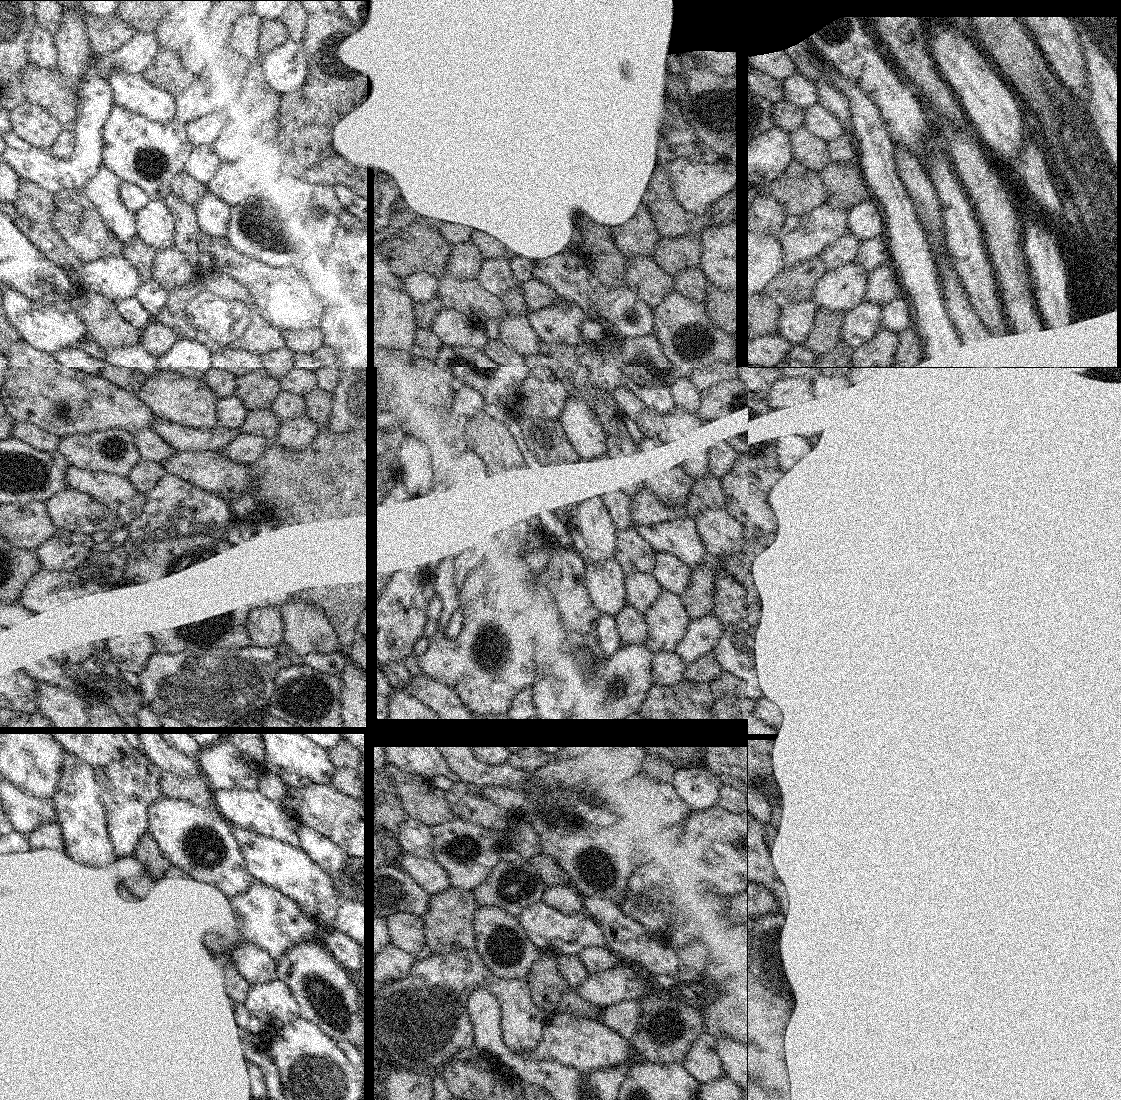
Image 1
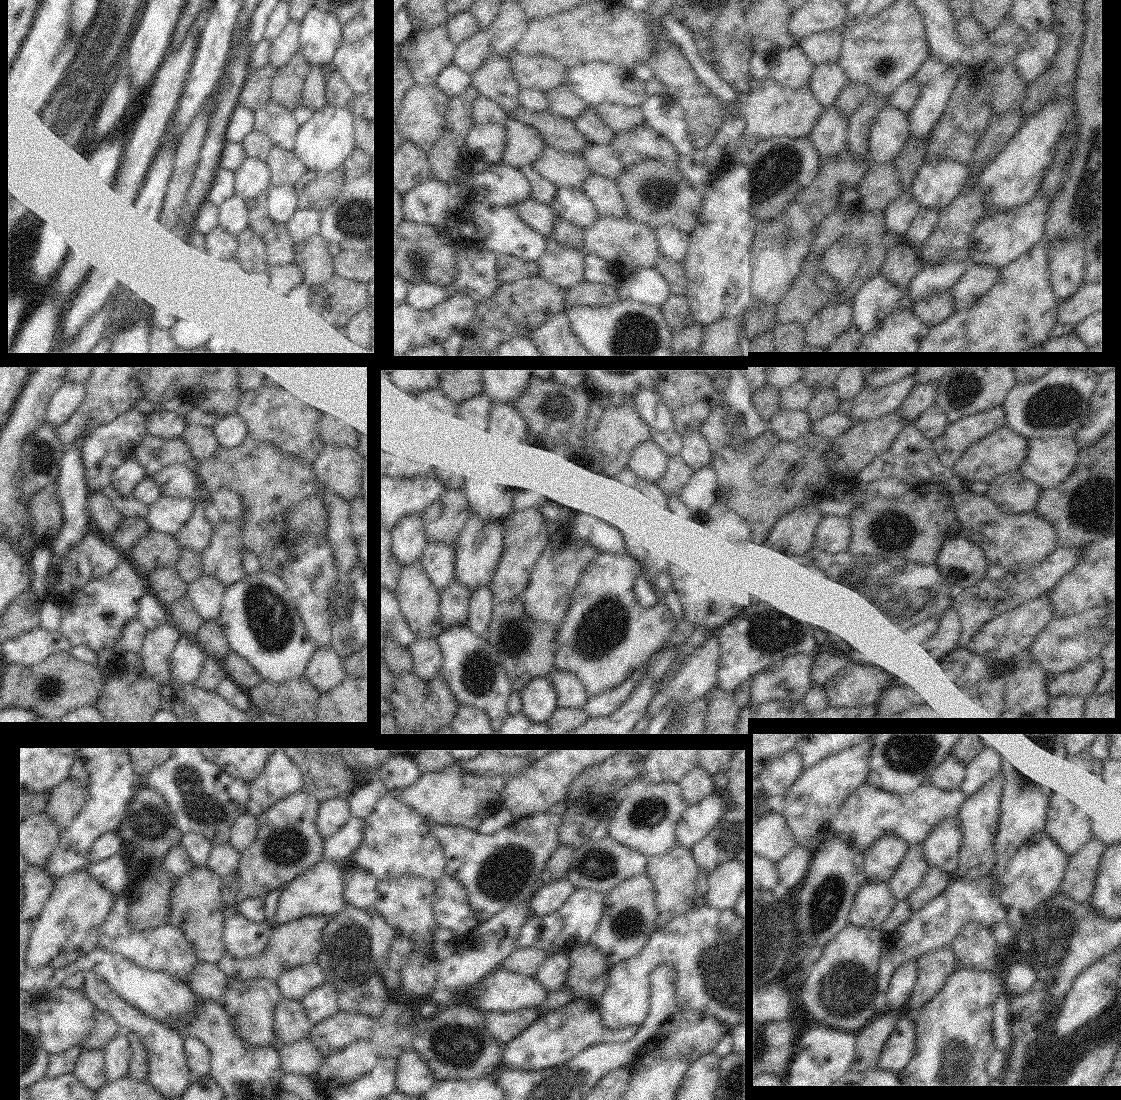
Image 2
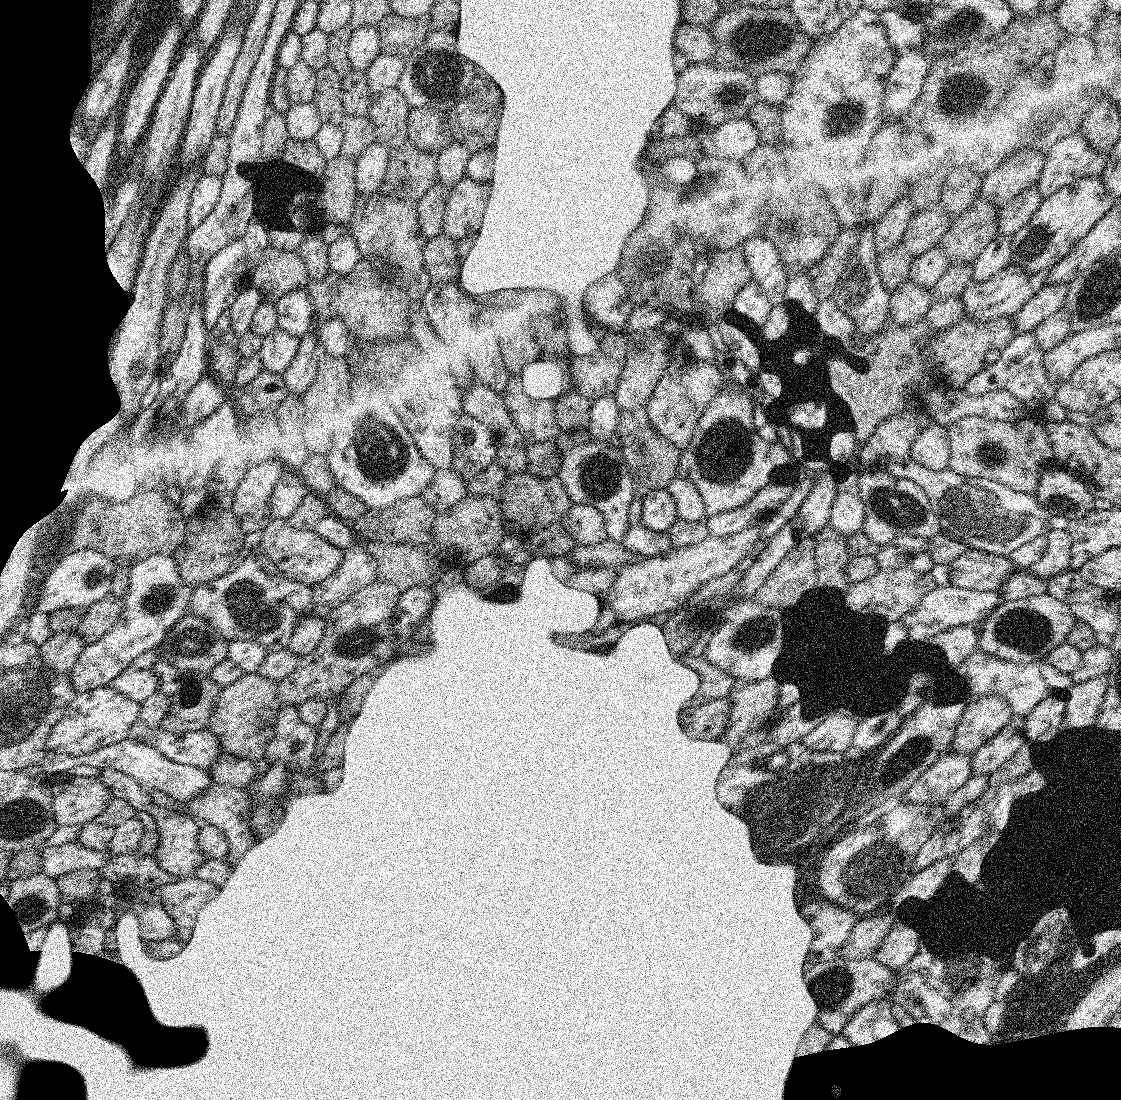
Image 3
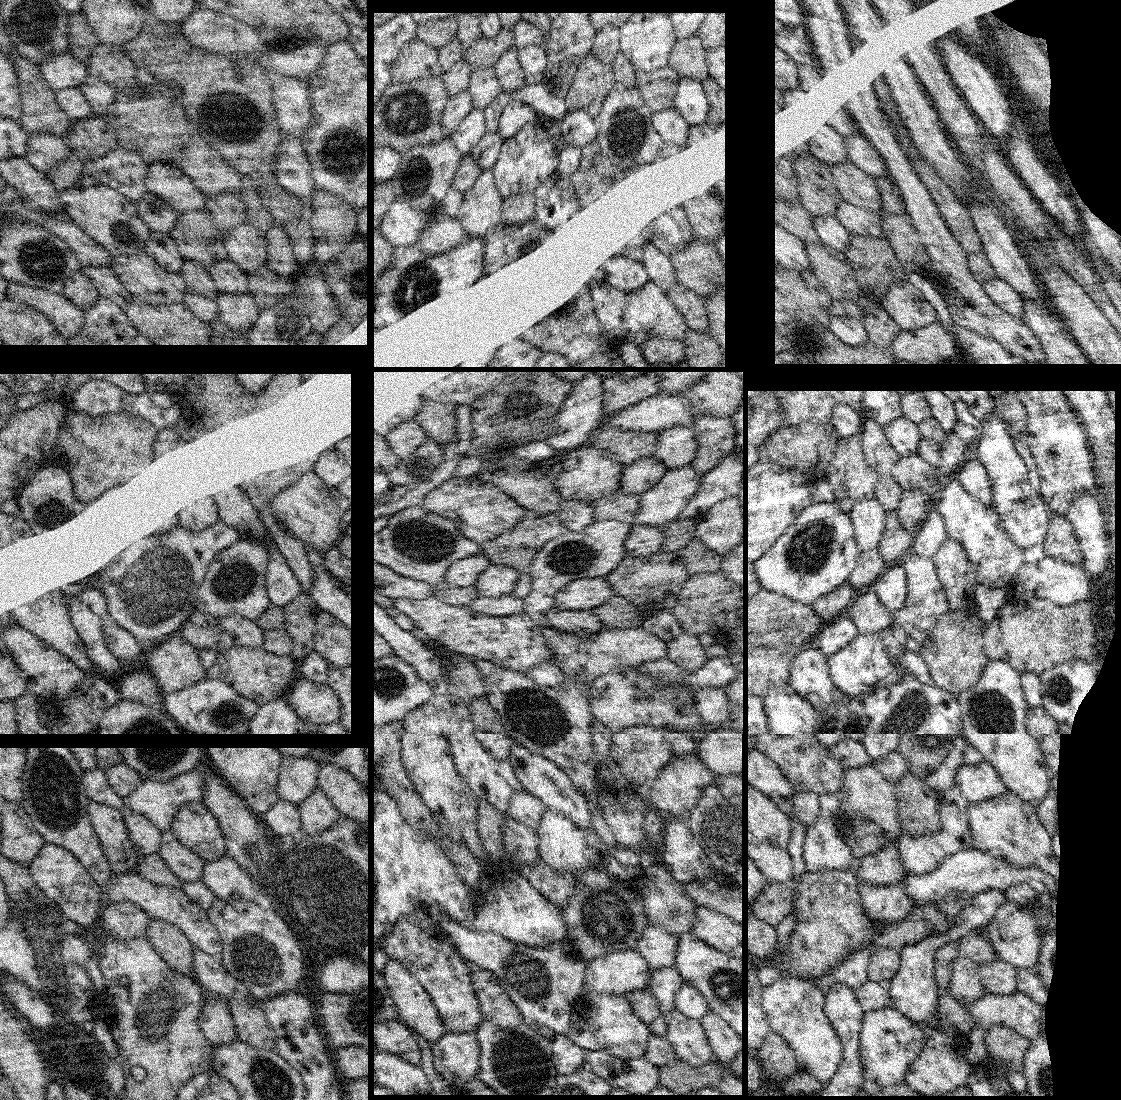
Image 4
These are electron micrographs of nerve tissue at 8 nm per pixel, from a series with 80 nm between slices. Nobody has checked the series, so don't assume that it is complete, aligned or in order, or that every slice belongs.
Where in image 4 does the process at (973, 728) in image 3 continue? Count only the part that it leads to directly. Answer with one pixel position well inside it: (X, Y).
(194, 827)

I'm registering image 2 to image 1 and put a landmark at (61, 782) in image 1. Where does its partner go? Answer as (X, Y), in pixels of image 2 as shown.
(1043, 665)

